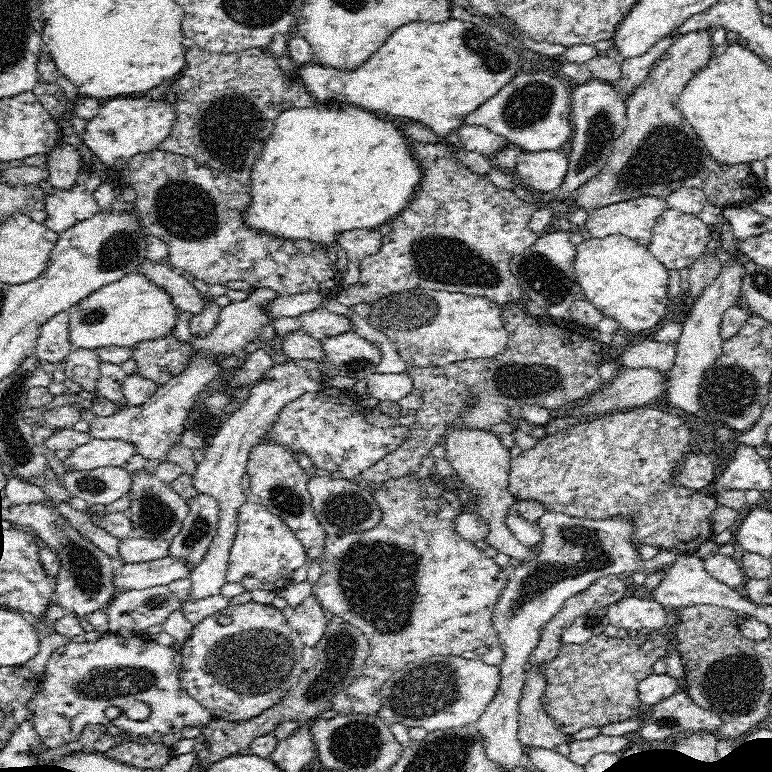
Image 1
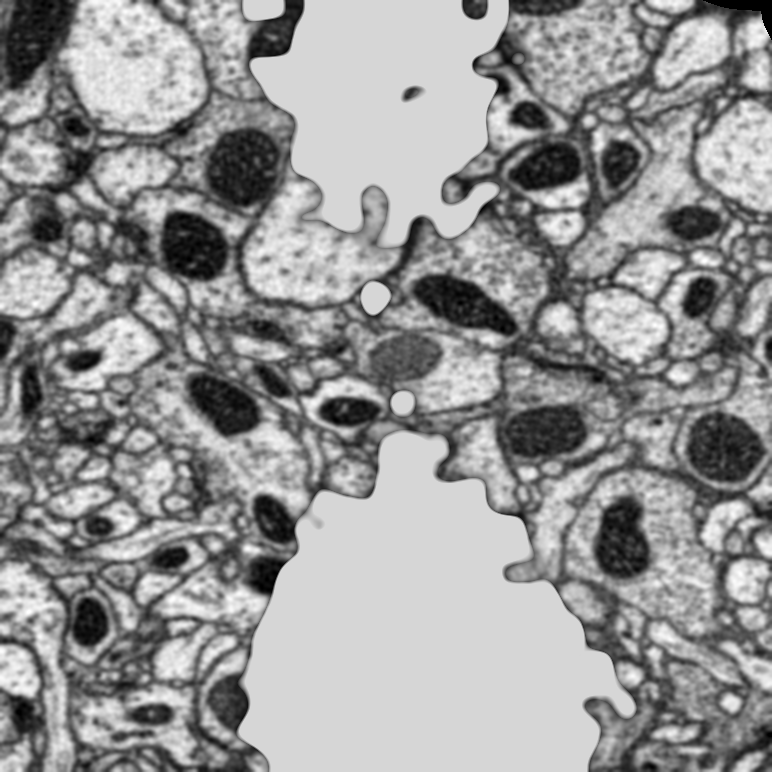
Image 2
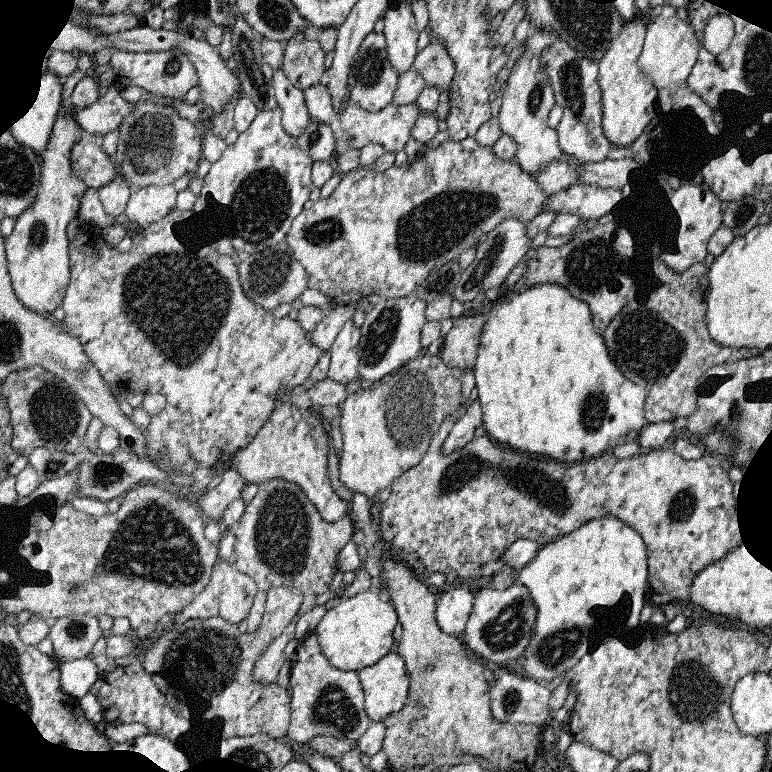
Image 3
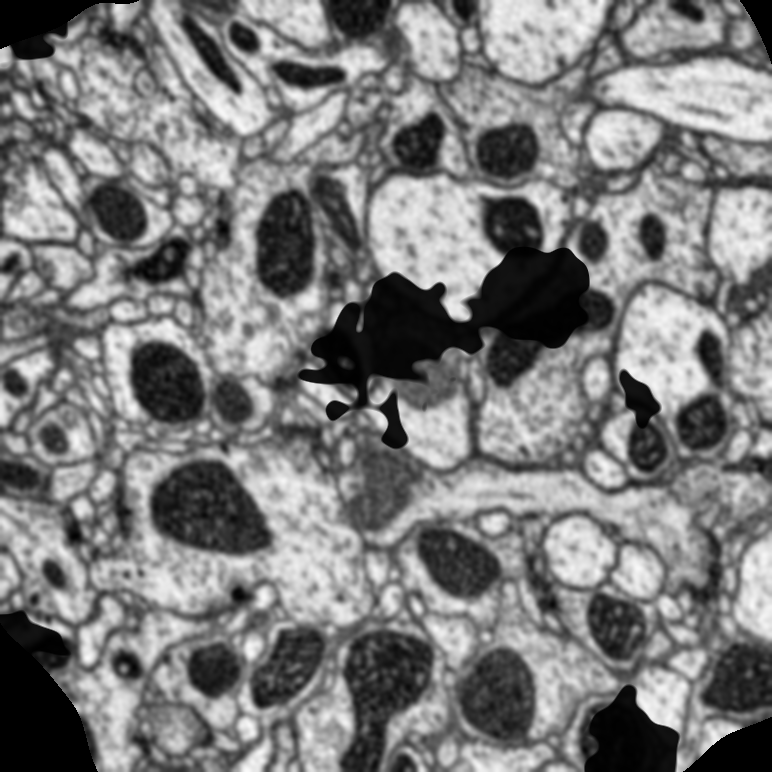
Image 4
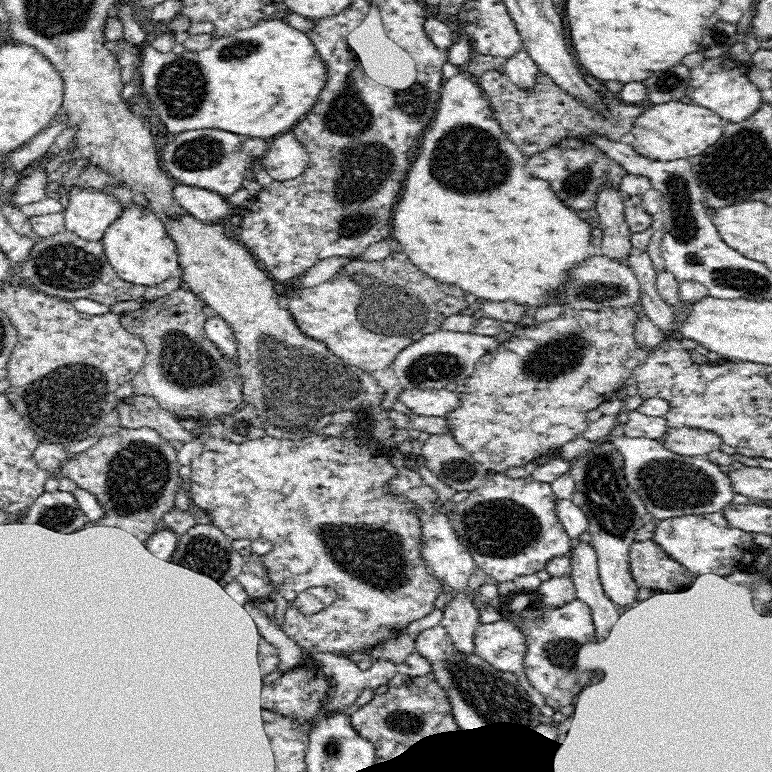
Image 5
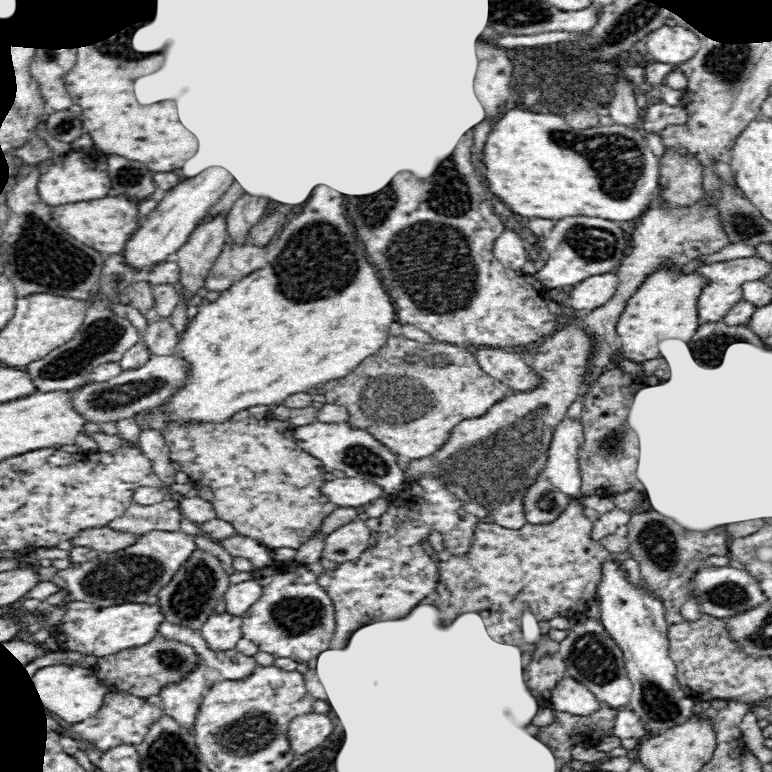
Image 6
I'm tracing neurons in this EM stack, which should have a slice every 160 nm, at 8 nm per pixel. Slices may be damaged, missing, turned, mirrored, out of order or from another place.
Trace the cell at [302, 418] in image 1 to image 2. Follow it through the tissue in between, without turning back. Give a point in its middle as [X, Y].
[348, 483]

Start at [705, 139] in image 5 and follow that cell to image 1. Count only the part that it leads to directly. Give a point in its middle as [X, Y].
[123, 128]

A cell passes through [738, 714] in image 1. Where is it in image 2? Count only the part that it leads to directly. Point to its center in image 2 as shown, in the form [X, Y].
[694, 690]

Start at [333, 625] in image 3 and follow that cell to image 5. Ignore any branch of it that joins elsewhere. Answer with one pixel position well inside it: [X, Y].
[136, 245]

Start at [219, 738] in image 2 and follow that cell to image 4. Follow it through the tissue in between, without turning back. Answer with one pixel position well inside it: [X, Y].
[63, 436]

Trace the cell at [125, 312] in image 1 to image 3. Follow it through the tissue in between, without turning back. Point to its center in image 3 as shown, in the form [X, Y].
[528, 98]

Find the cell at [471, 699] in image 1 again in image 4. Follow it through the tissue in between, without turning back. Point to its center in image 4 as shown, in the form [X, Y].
[41, 537]

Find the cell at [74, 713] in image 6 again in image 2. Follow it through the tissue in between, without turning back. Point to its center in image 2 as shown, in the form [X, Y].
[13, 668]

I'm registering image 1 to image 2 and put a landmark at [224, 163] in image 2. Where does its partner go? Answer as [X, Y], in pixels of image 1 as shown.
[210, 122]

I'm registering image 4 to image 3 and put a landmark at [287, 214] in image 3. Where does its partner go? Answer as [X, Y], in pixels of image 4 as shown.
[189, 365]

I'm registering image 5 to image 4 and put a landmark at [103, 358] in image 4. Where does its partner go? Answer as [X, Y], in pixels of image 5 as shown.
[555, 571]

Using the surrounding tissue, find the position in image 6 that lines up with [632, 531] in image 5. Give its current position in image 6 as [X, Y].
[166, 623]

